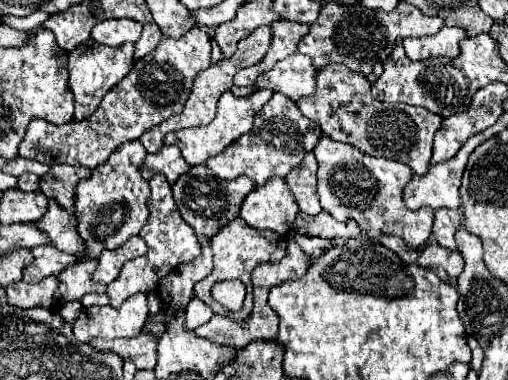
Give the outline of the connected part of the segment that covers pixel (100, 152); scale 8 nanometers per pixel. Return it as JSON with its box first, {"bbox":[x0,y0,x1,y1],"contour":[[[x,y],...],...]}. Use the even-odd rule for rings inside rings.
{"bbox":[19,28,211,168],"contour":[[[193,28],[179,40],[163,38],[153,52],[137,60],[133,70],[103,96],[99,108],[89,118],[81,122],[71,120],[63,126],[55,126],[45,120],[31,122],[23,142],[19,144],[19,156],[50,166],[57,163],[95,168],[103,164],[121,144],[137,140],[153,126],[169,120],[175,114],[181,114],[195,76],[209,66],[211,40],[205,30]]]}

